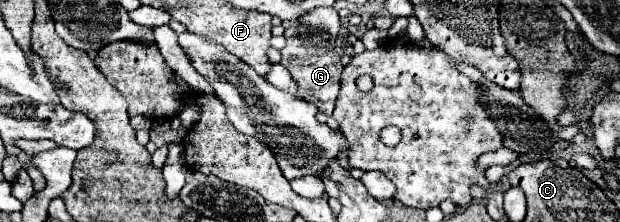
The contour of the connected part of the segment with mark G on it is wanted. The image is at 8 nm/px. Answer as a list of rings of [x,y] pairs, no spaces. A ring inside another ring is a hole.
[[[289,39],[287,45],[281,49],[281,65],[293,75],[293,79],[299,83],[301,87],[301,95],[303,99],[307,99],[309,103],[315,103],[319,107],[319,115],[317,119],[321,123],[325,123],[331,115],[333,115],[333,109],[335,109],[335,99],[337,99],[337,93],[341,89],[341,73],[343,73],[343,63],[341,63],[341,57],[331,51],[331,53],[325,53],[325,55],[309,55],[307,49],[301,45],[299,39]]]

